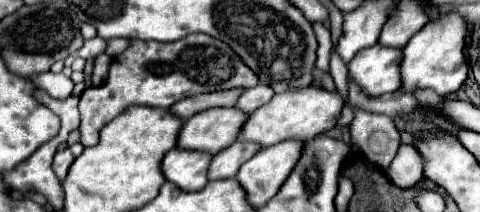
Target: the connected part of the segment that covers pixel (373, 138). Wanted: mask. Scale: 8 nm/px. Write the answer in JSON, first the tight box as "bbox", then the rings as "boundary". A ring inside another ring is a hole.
{"bbox":[351,111,401,169],"boundary":[[[355,111],[355,119],[351,123],[351,143],[361,147],[363,155],[373,165],[387,169],[401,145],[401,139],[391,117]]]}

